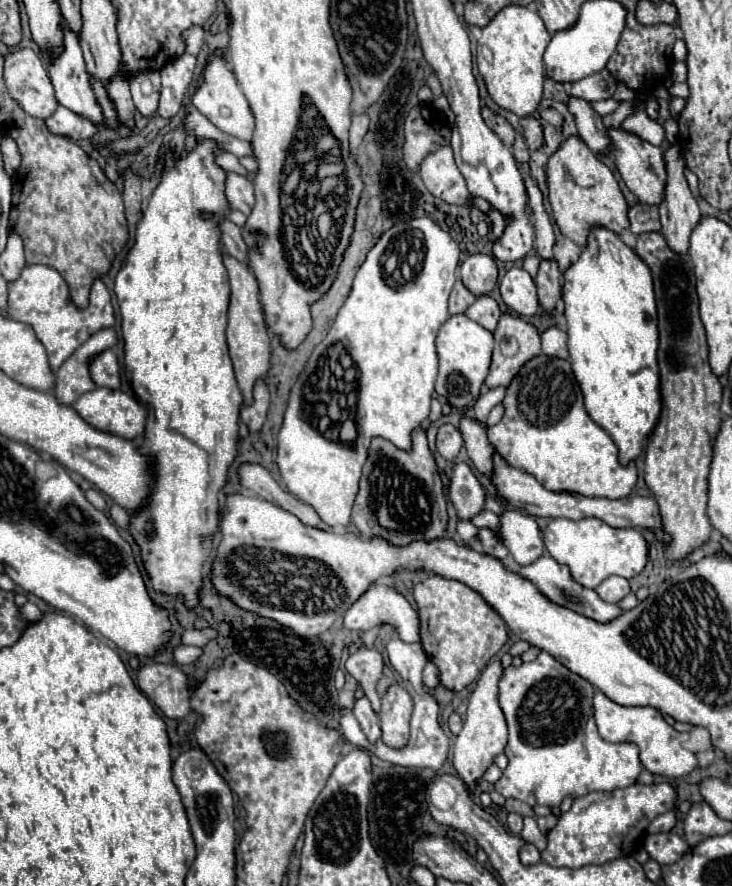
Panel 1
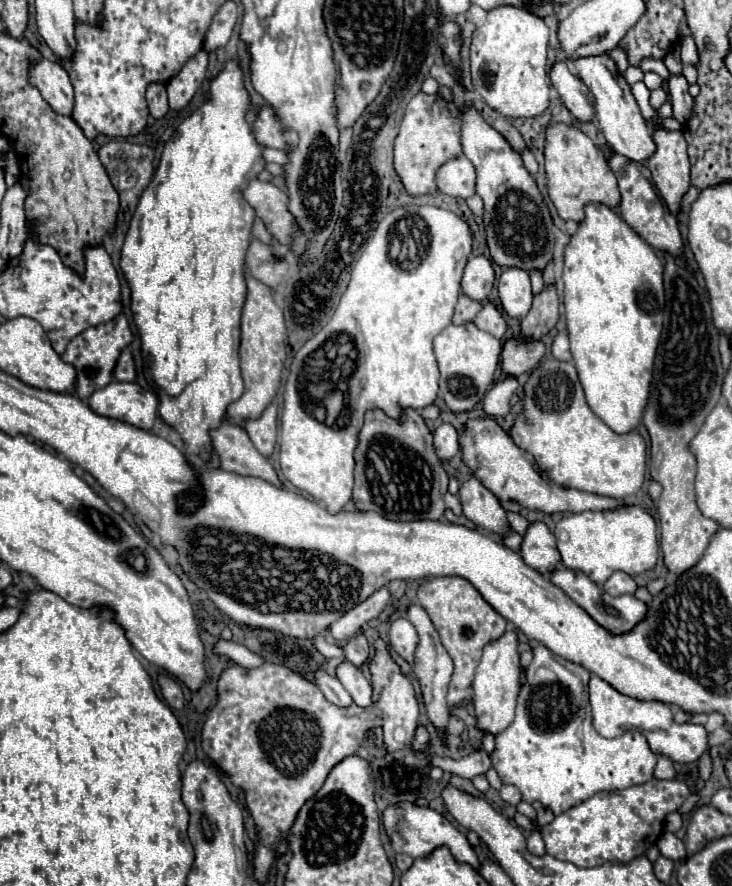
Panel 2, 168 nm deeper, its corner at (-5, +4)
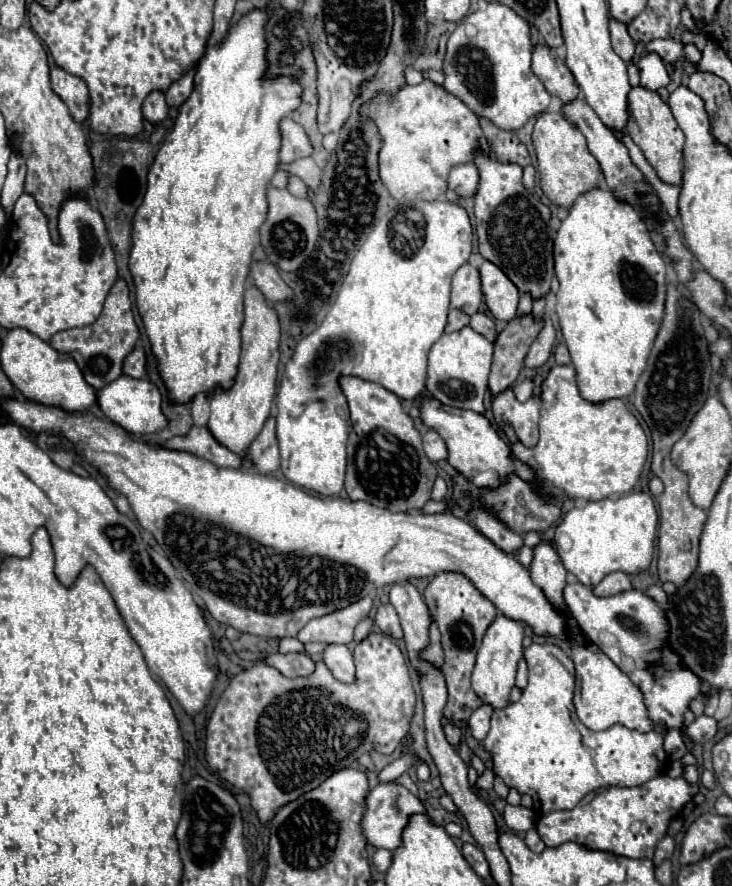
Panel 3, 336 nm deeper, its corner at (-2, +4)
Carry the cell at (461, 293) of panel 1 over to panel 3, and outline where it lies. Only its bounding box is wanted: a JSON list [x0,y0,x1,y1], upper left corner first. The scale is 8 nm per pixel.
[445,308,469,332]

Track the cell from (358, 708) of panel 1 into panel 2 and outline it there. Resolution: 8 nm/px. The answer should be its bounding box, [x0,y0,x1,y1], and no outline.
[338,662,372,708]

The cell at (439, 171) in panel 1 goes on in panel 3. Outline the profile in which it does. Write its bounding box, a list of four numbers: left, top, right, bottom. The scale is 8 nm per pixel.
[449,162,479,198]

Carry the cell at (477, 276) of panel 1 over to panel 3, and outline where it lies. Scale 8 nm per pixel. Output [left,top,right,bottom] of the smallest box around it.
[451,264,483,316]

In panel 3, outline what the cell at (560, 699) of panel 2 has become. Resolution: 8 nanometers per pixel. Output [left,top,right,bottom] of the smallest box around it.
[483,644,601,814]

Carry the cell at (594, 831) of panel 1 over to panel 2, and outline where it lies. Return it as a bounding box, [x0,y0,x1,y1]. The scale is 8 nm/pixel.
[540,778,690,868]

